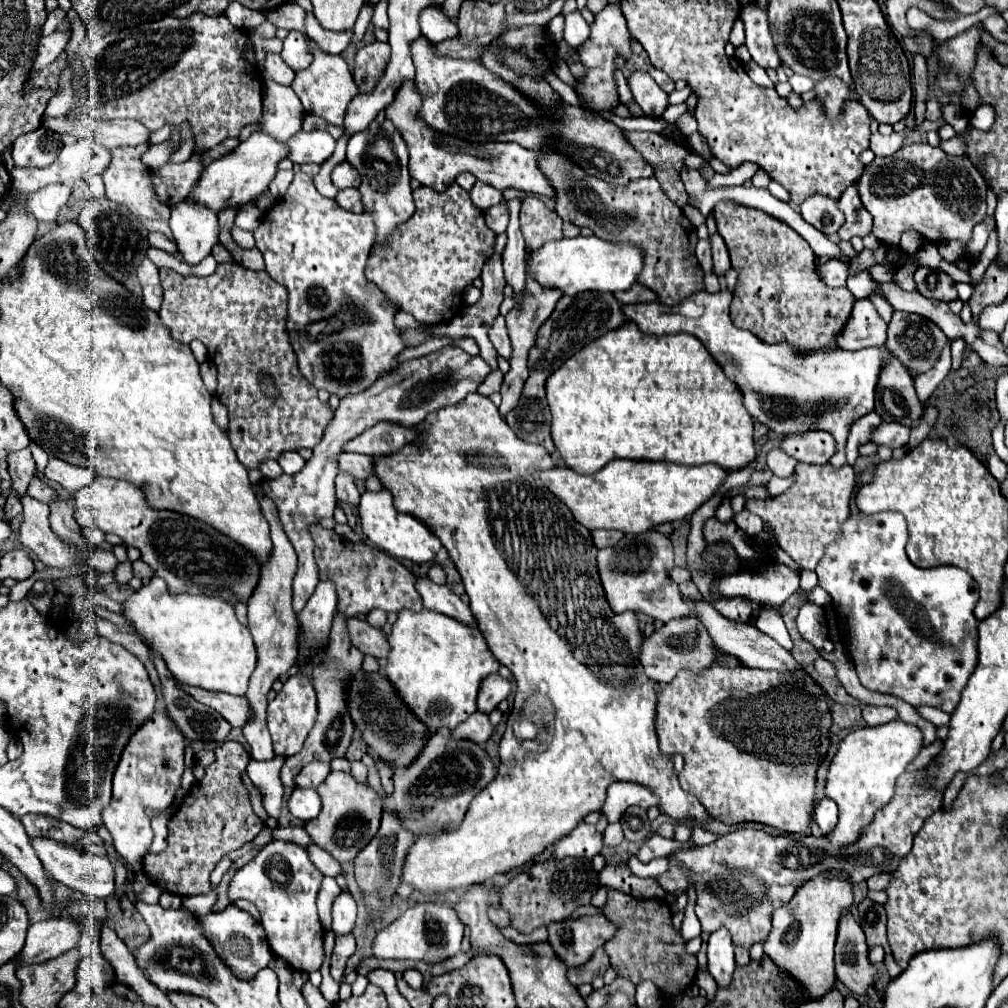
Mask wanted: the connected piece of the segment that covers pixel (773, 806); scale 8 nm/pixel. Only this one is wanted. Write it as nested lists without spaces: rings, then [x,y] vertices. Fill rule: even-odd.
[[[724,655],[724,659],[720,657],[718,663],[708,667],[704,673],[692,675],[690,671],[682,671],[672,679],[672,683],[658,685],[658,689],[656,689],[656,735],[658,735],[660,751],[668,757],[674,757],[674,755],[684,757],[684,769],[680,773],[682,789],[696,795],[698,801],[710,813],[710,817],[714,817],[726,825],[738,825],[738,823],[754,821],[754,823],[770,825],[770,827],[776,827],[780,831],[788,831],[788,833],[804,833],[808,829],[810,813],[814,809],[816,771],[818,771],[818,765],[826,757],[826,751],[828,751],[828,727],[830,725],[832,725],[832,717],[830,717],[830,709],[828,709],[828,697],[826,697],[824,689],[804,669],[800,669],[796,673],[750,669],[750,667],[742,665],[736,657]]]

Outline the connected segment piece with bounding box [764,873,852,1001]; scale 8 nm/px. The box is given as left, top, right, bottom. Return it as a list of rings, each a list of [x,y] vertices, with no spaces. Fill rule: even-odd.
[[[824,875],[826,879],[812,879],[804,883],[792,901],[774,911],[772,931],[766,937],[764,953],[788,975],[800,983],[800,991],[808,995],[810,1001],[822,999],[836,987],[834,975],[834,943],[836,929],[842,909],[850,909],[852,905],[852,885],[842,879],[832,879],[832,875]]]

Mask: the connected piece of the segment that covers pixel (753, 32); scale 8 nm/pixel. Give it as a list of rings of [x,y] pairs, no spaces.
[[[750,1],[742,7],[740,19],[744,23],[744,31],[746,31],[746,47],[752,55],[752,59],[768,69],[776,69],[780,65],[774,41],[772,41],[772,33],[770,33],[770,23],[768,23],[768,15],[766,9],[760,9],[756,5],[756,1]]]

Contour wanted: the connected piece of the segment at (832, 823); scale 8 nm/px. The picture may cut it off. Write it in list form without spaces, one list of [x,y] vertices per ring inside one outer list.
[[[824,797],[816,805],[816,809],[814,809],[814,821],[818,823],[818,827],[822,829],[824,835],[832,833],[834,827],[836,827],[836,823],[838,823],[838,807],[836,807],[836,803],[832,799]]]

